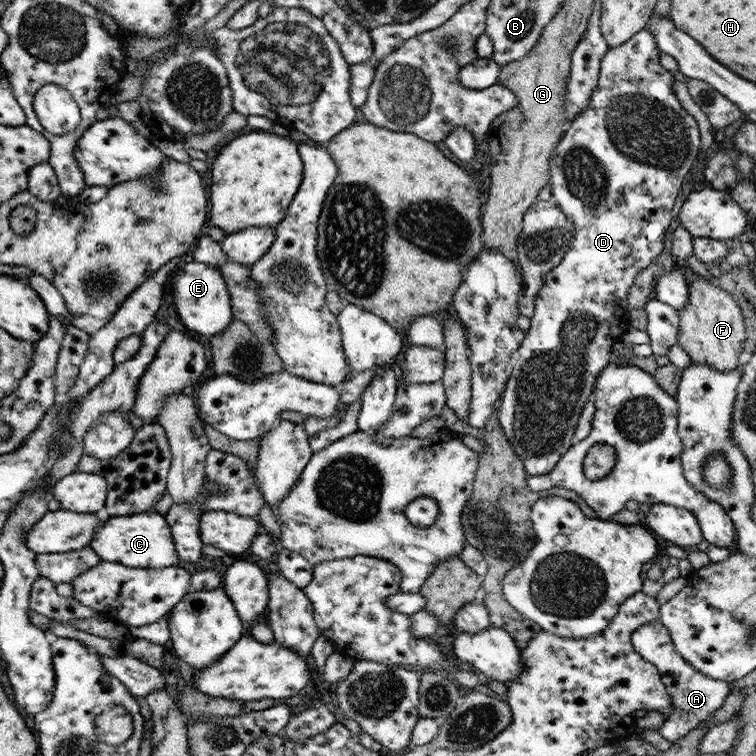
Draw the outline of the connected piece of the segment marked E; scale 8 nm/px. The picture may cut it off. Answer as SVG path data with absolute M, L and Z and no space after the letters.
M196 261L187 263L173 275L169 290L171 290L172 302L182 324L194 334L211 339L227 329L234 318L227 281L222 271L216 266Z

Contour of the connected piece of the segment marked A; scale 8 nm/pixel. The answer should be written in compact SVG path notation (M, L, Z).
M659 621L640 626L632 634L631 643L634 651L640 654L641 658L656 666L656 670L660 672L661 681L671 698L673 711L658 730L662 737L668 742L674 743L682 736L686 736L688 732L694 731L694 728L698 728L702 722L710 722L709 718L721 707L731 692L731 684L710 678L688 665L688 662L684 661L684 658L676 652L668 630Z

